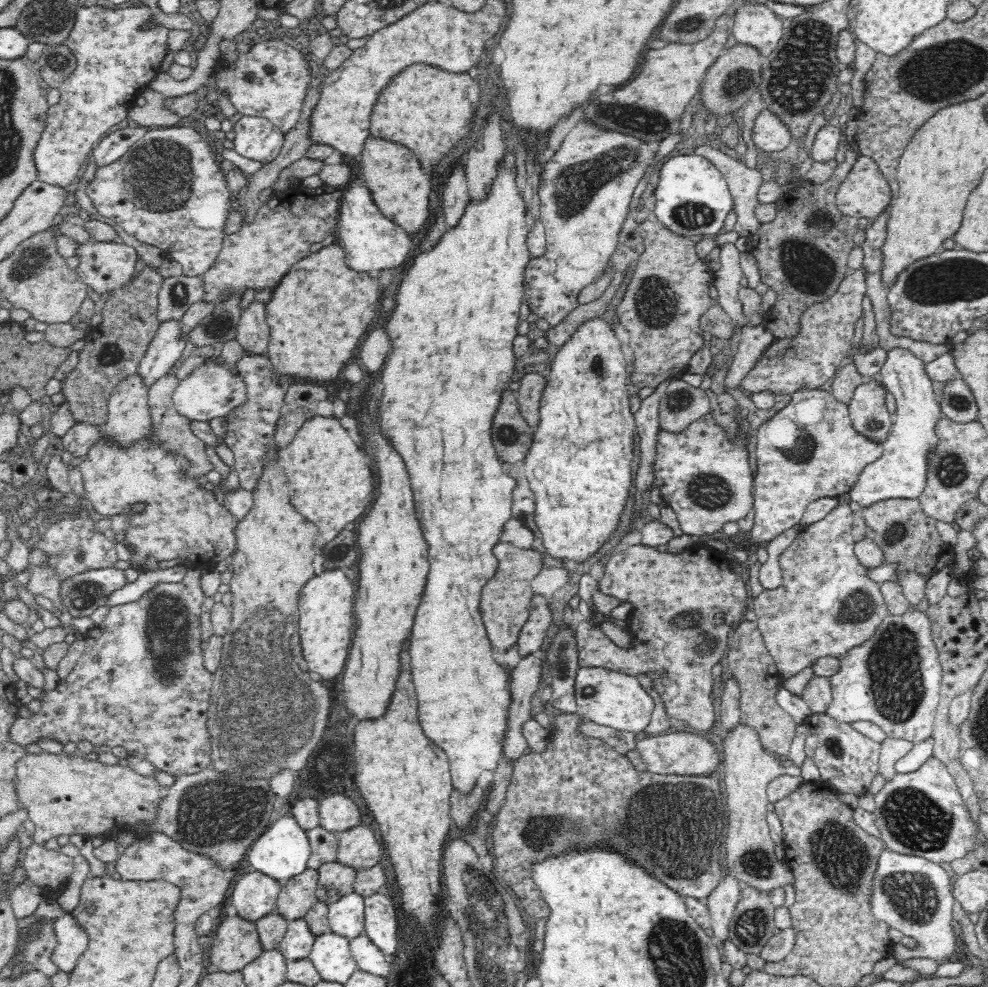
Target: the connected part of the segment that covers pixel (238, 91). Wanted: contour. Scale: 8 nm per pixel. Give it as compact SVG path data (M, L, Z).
M287 38L253 43L250 52L238 55L233 67L228 64L216 69L214 77L217 91L228 95L240 116L267 118L286 136L303 115L305 98L310 89L308 82L315 72L304 48Z

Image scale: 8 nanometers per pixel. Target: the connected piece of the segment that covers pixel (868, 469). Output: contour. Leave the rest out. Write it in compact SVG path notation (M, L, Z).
M894 348L887 353L886 361L879 372L878 378L886 392L893 394L896 411L892 415L893 425L888 433L888 438L881 444L883 446L882 456L876 462L867 464L863 468L856 484L849 490L850 500L858 502L862 507L893 498L918 499L926 488L928 460L931 460L931 455L934 455L938 450L936 446L940 444L940 437L936 433L936 424L945 417L936 390L934 390L932 378L925 368L926 366L927 363L905 348Z

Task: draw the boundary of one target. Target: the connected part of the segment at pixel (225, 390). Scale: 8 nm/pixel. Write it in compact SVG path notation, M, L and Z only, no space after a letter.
M212 358L198 364L192 374L179 381L173 394L175 412L189 418L192 422L210 422L214 418L227 418L236 408L246 404L248 395L245 381L238 374L232 374L223 363L216 363Z

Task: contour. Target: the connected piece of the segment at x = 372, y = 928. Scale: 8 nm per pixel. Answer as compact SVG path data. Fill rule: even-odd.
M376 893L363 901L364 934L384 954L394 954L398 946L398 920L392 899Z

